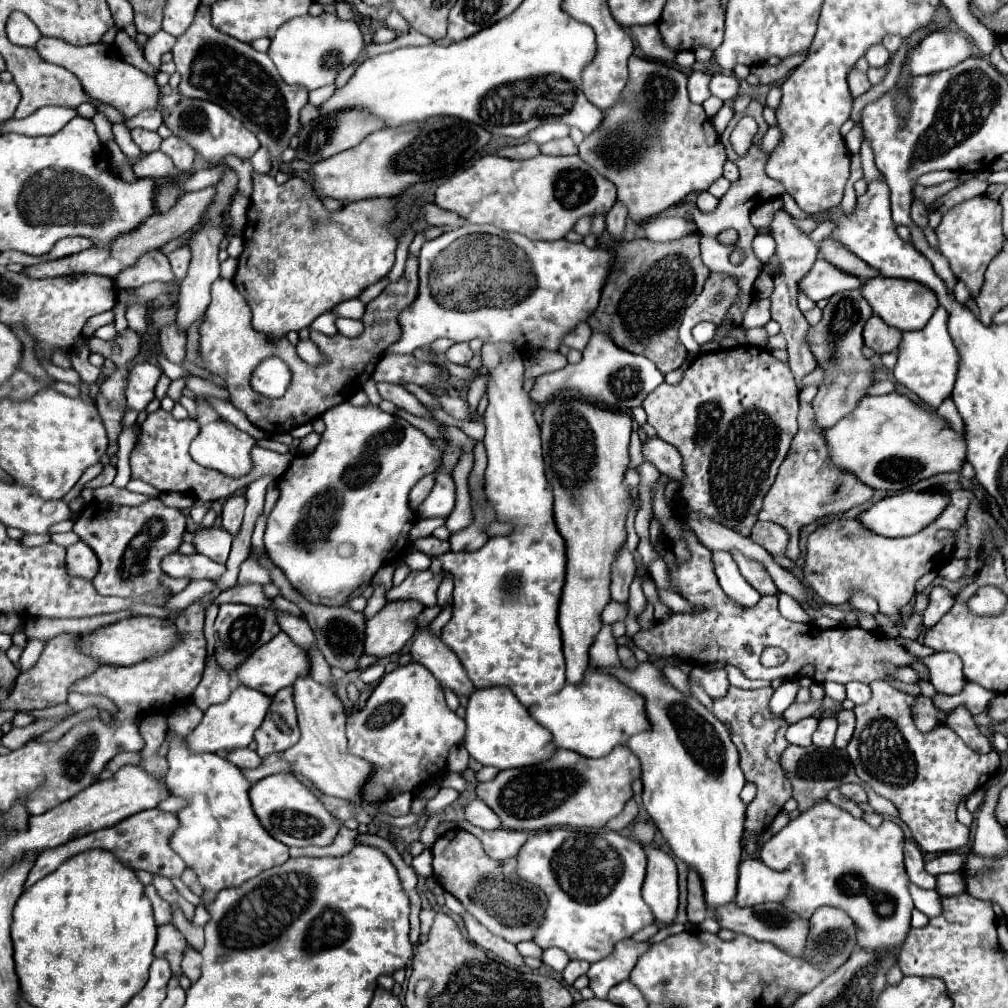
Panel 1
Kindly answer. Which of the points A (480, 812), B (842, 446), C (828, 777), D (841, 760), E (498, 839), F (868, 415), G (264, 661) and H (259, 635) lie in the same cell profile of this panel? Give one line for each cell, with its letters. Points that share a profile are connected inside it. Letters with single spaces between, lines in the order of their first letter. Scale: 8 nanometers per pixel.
A
B F
C D
E
G
H

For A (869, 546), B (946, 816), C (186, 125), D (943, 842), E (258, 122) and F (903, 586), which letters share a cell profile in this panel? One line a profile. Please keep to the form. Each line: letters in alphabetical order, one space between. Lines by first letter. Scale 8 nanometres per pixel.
A F
B D
C
E

